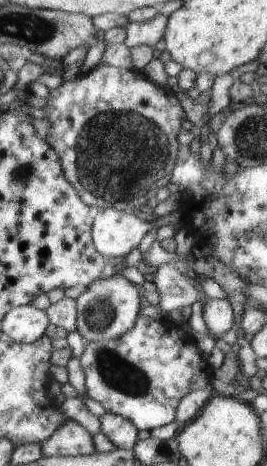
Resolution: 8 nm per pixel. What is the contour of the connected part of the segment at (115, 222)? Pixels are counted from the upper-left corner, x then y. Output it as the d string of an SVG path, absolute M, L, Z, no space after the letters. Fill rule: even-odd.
M113 208L94 210L91 242L103 258L123 257L137 249L151 224L139 218L136 211L119 211Z

